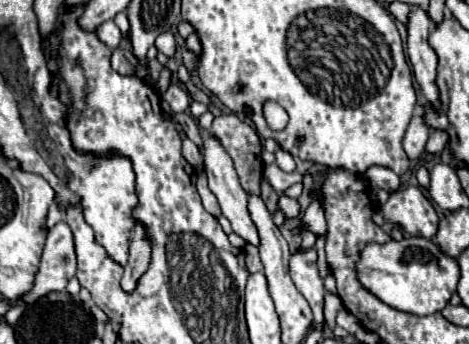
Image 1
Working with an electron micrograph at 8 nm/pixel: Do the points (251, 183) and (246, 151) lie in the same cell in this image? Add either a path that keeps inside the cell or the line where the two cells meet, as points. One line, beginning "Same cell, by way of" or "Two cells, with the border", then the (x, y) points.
Same cell, by way of (254, 167)

